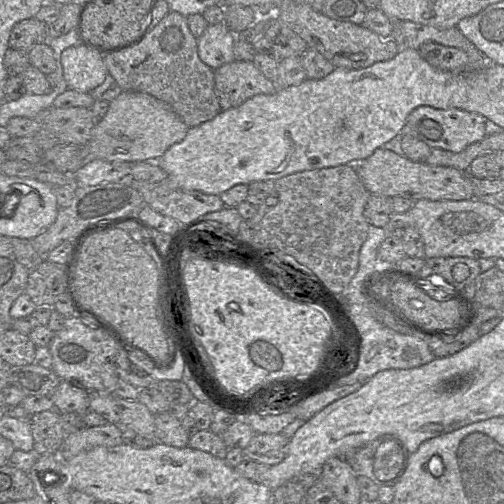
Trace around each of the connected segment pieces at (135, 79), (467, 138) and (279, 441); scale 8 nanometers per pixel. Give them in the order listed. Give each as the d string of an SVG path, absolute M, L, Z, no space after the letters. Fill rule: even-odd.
M169 13L137 44L104 56L108 73L123 91L149 94L167 103L190 128L213 119L222 109L215 94L214 70L201 61L187 17Z
M420 106L407 117L402 133L414 136L426 143L431 149L442 149L459 153L467 146L479 142L486 137L487 120L478 113L456 108L441 110L430 106Z
M255 433L244 448L244 457L271 466L284 459L288 444L289 438L282 433Z

